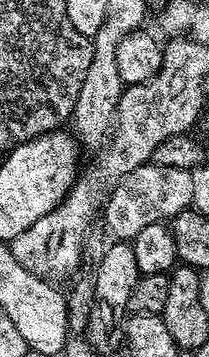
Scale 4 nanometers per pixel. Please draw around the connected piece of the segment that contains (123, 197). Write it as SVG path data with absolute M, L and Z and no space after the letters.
M151 161L132 169L132 173L125 175L116 185L106 202L104 220L115 240L132 241L140 229L153 223L166 223L181 211L187 210L193 202L190 172L175 167L162 167Z

